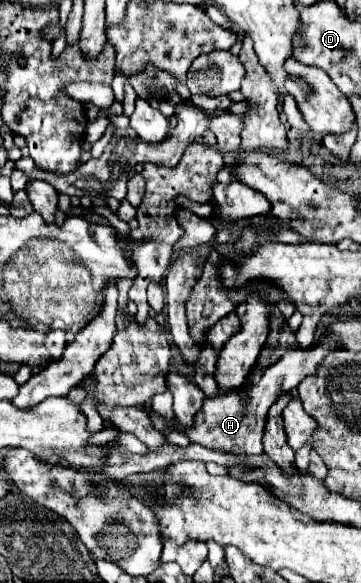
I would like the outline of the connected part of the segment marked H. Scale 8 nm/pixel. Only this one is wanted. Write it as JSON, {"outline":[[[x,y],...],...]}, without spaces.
{"outline":[[[323,335],[321,341],[313,343],[311,347],[303,349],[303,347],[289,347],[285,351],[285,355],[273,363],[271,367],[267,367],[267,371],[261,373],[259,379],[255,379],[255,385],[251,387],[251,393],[247,393],[249,401],[247,405],[243,405],[239,393],[225,393],[225,395],[217,395],[217,397],[207,397],[203,401],[203,407],[199,409],[199,413],[193,419],[193,425],[183,425],[177,417],[173,417],[171,421],[167,421],[163,415],[159,415],[157,411],[153,411],[149,405],[143,405],[147,417],[151,419],[153,427],[157,431],[165,431],[165,429],[175,429],[183,435],[189,437],[191,443],[199,443],[203,447],[215,449],[215,451],[223,451],[223,453],[231,453],[231,455],[261,455],[263,453],[263,429],[265,429],[265,417],[267,417],[267,409],[275,403],[275,399],[281,393],[287,393],[291,389],[295,389],[295,385],[299,385],[299,381],[303,381],[303,377],[309,377],[317,371],[317,365],[333,351],[339,351],[341,343],[337,335]]]}

